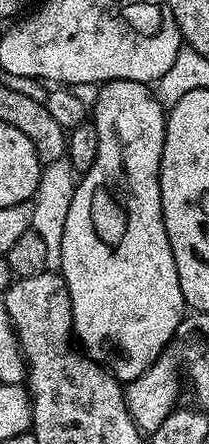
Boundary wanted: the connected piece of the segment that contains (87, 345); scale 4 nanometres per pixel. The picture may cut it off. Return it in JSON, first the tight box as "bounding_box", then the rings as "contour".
{"bounding_box":[61,79,187,383],"contour":[[[119,79],[105,83],[98,91],[98,101],[91,108],[91,120],[95,131],[99,131],[99,155],[95,155],[95,163],[78,180],[77,190],[71,199],[71,211],[67,211],[67,223],[63,227],[63,247],[61,248],[61,278],[67,283],[67,291],[71,295],[71,311],[73,312],[73,331],[80,348],[96,363],[112,373],[113,378],[122,383],[139,379],[143,371],[147,371],[157,358],[169,347],[181,320],[187,316],[187,306],[183,299],[183,291],[179,287],[179,271],[175,267],[175,255],[171,255],[171,243],[167,239],[167,231],[163,223],[161,210],[161,156],[165,142],[165,119],[167,113],[154,90],[143,81]]]}

